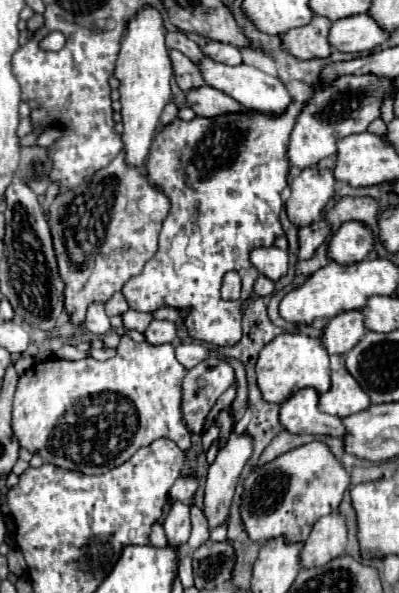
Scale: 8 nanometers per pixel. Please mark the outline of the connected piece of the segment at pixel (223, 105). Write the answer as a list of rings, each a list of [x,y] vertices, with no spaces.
[[[201,86],[201,88],[189,90],[187,106],[193,108],[193,112],[197,116],[205,116],[205,118],[221,116],[225,112],[245,112],[245,108],[237,100],[233,100],[225,92],[215,90],[211,86]]]

